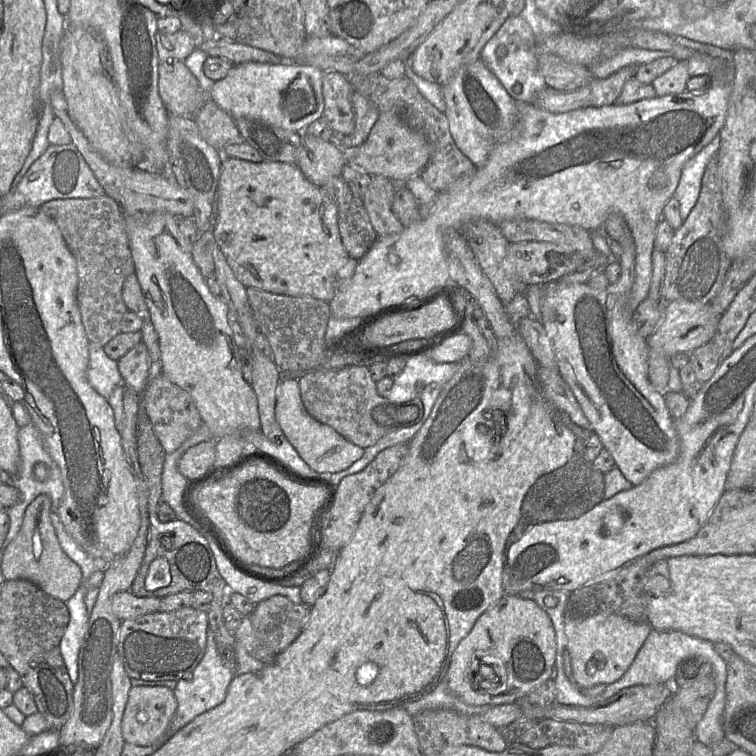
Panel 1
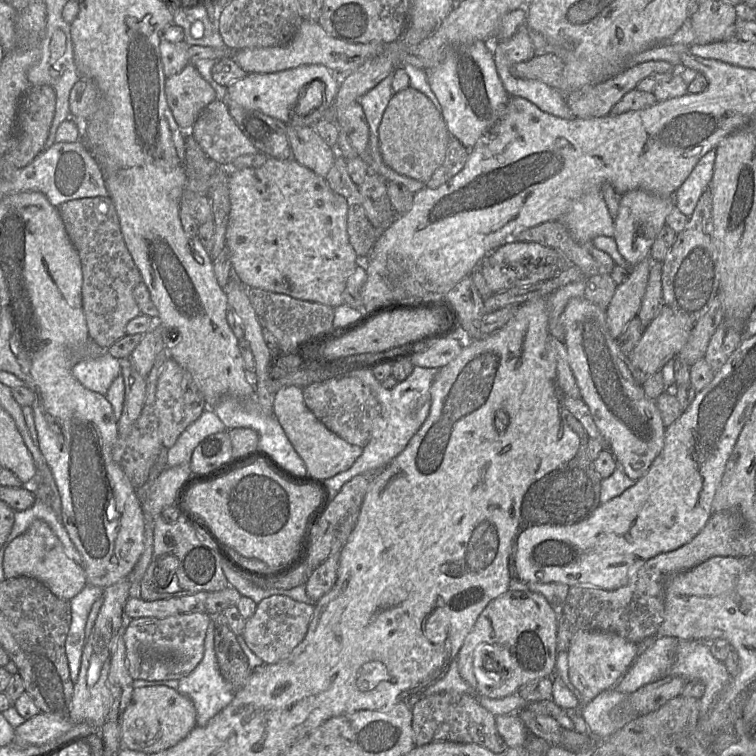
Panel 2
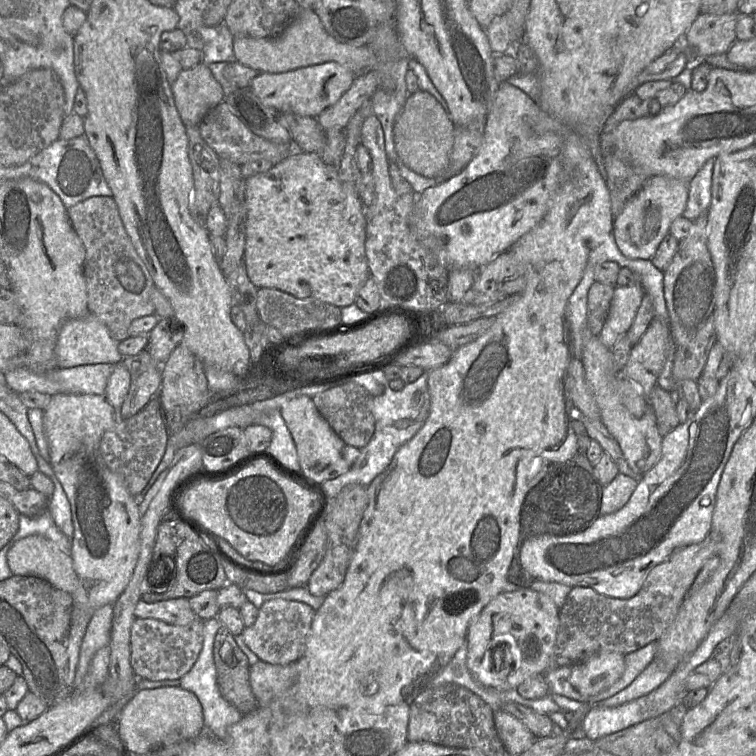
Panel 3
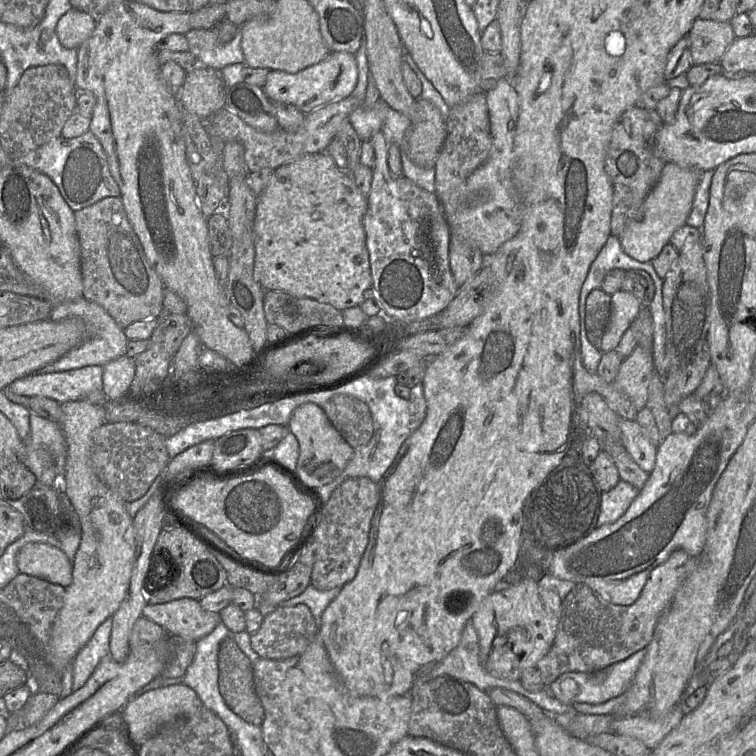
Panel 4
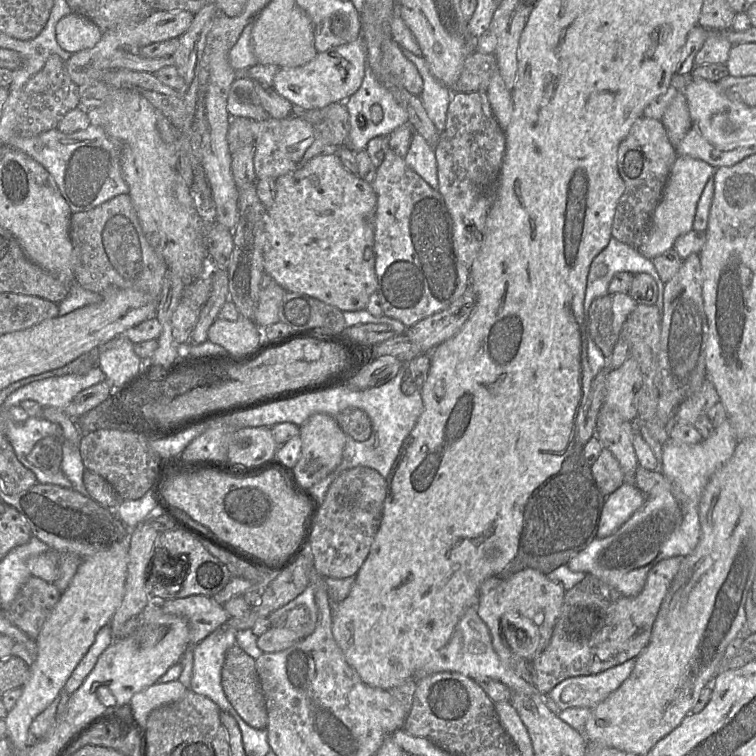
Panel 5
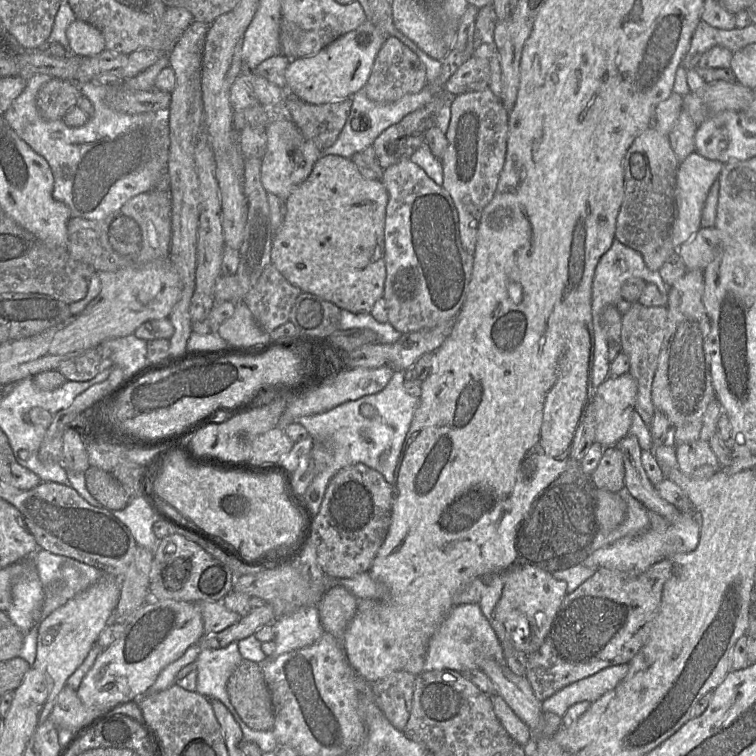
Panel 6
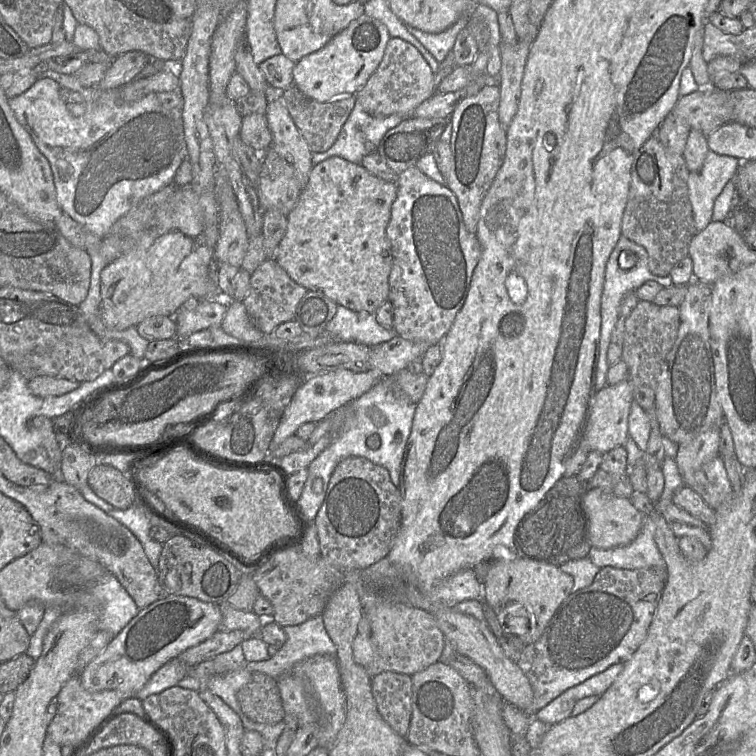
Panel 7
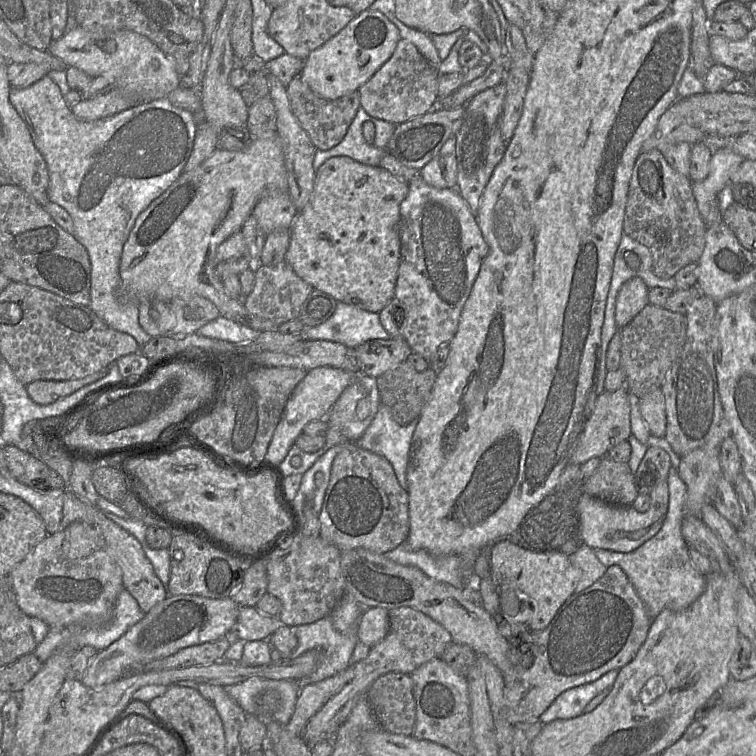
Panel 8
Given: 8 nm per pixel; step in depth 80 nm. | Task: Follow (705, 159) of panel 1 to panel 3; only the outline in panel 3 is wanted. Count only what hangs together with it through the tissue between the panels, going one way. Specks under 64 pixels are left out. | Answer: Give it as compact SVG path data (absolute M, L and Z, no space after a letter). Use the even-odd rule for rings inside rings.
M715 159L707 160L688 183L688 200L683 212L683 216L692 222L695 221L701 214L708 212L711 203L711 185L714 160Z

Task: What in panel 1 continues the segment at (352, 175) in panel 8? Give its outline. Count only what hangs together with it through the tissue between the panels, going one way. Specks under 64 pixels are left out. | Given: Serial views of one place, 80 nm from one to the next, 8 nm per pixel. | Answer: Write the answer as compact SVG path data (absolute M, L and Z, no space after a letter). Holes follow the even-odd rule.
M223 157L221 172L216 191L217 214L214 220L213 234L218 246L224 253L235 276L246 287L256 287L262 290L289 296L311 296L329 302L337 292L337 275L349 258L339 232L338 208L323 188L311 183L302 173L297 164L283 162L254 163L233 157Z

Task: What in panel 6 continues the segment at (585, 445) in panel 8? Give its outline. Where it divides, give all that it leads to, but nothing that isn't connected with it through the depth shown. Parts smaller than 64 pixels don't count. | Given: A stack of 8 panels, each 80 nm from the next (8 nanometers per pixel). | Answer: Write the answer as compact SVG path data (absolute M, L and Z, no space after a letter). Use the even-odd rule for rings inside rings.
M628 372L618 377L609 376L597 388L594 398L596 413L595 442L604 448L615 446L629 433L632 414L635 411L637 383Z

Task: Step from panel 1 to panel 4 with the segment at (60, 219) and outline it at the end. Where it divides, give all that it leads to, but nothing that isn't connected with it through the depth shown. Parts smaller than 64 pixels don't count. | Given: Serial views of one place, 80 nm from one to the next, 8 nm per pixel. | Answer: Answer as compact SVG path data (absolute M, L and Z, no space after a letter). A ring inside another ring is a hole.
M106 197L74 212L80 242L83 297L102 306L125 330L135 321L158 319L166 287L151 267L120 197Z

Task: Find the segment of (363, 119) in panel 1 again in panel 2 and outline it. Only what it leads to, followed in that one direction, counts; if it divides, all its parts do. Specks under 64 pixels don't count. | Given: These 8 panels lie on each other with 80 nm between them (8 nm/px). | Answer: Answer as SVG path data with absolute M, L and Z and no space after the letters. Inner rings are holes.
M393 72L358 100L359 104L363 108L369 127L368 149L370 152L370 169L371 172L376 172L385 177L387 181L400 183L406 186L412 193L417 193L425 188L425 183L390 170L383 162L380 154L378 127L383 113L394 94L392 81Z

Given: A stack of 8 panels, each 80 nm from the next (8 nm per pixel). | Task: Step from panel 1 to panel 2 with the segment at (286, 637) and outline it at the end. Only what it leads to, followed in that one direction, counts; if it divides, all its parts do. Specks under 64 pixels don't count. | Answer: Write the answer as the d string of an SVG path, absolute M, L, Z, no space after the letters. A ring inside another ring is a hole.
M273 595L257 604L255 613L246 620L242 636L264 664L274 664L285 659L304 639L313 613L314 605L283 595Z

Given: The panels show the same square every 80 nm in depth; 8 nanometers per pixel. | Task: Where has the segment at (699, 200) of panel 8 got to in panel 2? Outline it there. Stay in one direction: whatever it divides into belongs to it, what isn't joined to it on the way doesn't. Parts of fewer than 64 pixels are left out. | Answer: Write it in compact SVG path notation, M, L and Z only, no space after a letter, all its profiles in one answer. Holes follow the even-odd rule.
M632 190L620 197L618 214L614 219L614 238L619 253L631 267L650 258L652 245L675 206L673 197L664 198L645 190Z

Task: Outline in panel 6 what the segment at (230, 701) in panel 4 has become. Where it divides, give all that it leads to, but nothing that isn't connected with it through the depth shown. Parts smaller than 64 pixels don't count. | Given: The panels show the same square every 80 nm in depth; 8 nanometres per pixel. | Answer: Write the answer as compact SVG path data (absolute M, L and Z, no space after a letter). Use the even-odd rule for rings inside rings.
M242 659L226 685L230 701L253 730L272 730L275 717L270 691L256 662Z

